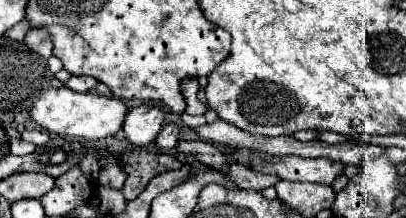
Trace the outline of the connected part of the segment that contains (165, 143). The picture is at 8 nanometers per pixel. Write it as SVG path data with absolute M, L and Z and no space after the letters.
M168 122L162 126L160 134L156 136L156 146L162 150L170 150L176 146L178 142L178 134L180 134L180 126L176 122Z

